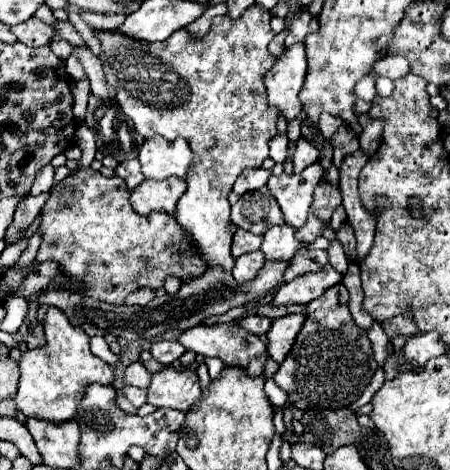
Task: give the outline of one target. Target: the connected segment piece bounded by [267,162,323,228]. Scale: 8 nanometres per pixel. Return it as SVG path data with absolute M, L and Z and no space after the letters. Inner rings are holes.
M311 164L301 174L281 174L271 176L267 186L269 192L275 196L281 212L285 214L285 222L293 228L301 228L307 220L309 206L313 200L313 190L319 184L319 178L323 174L323 166Z

